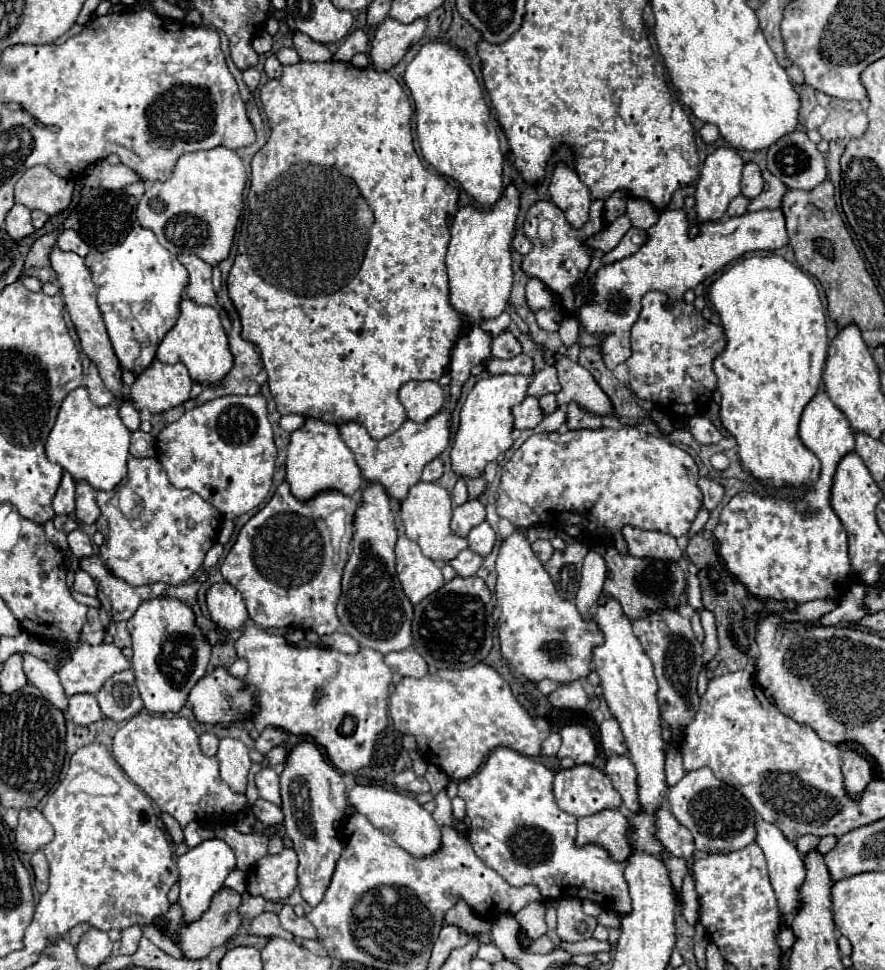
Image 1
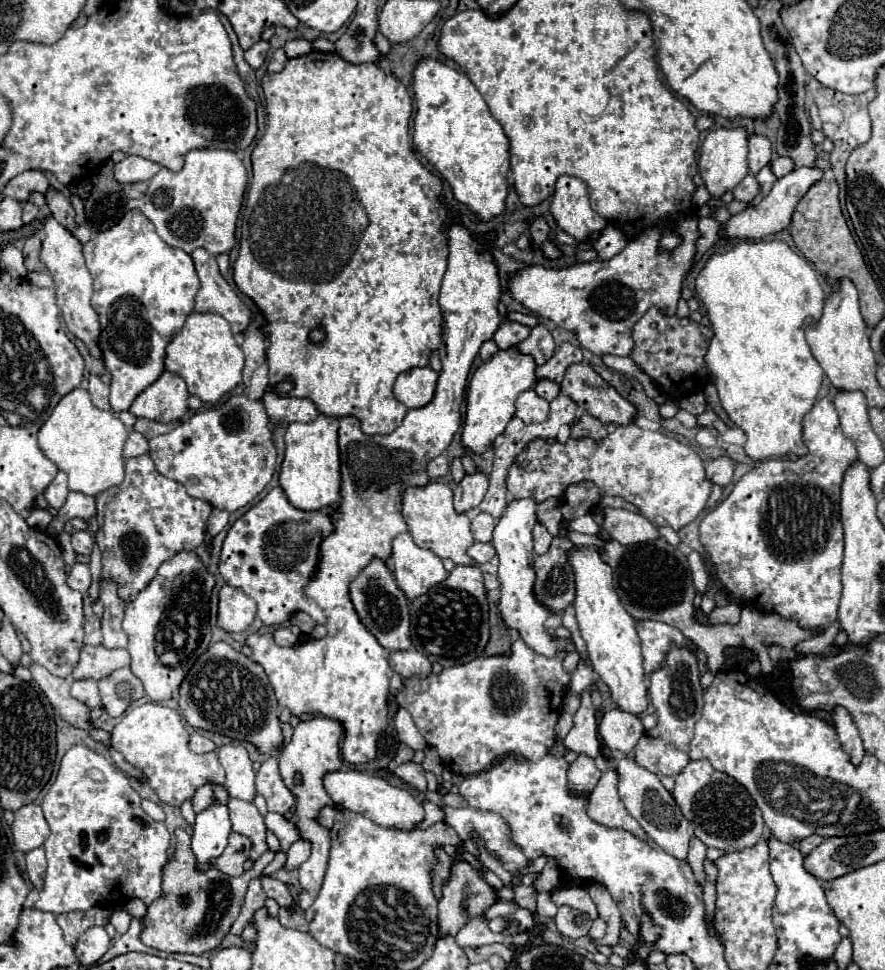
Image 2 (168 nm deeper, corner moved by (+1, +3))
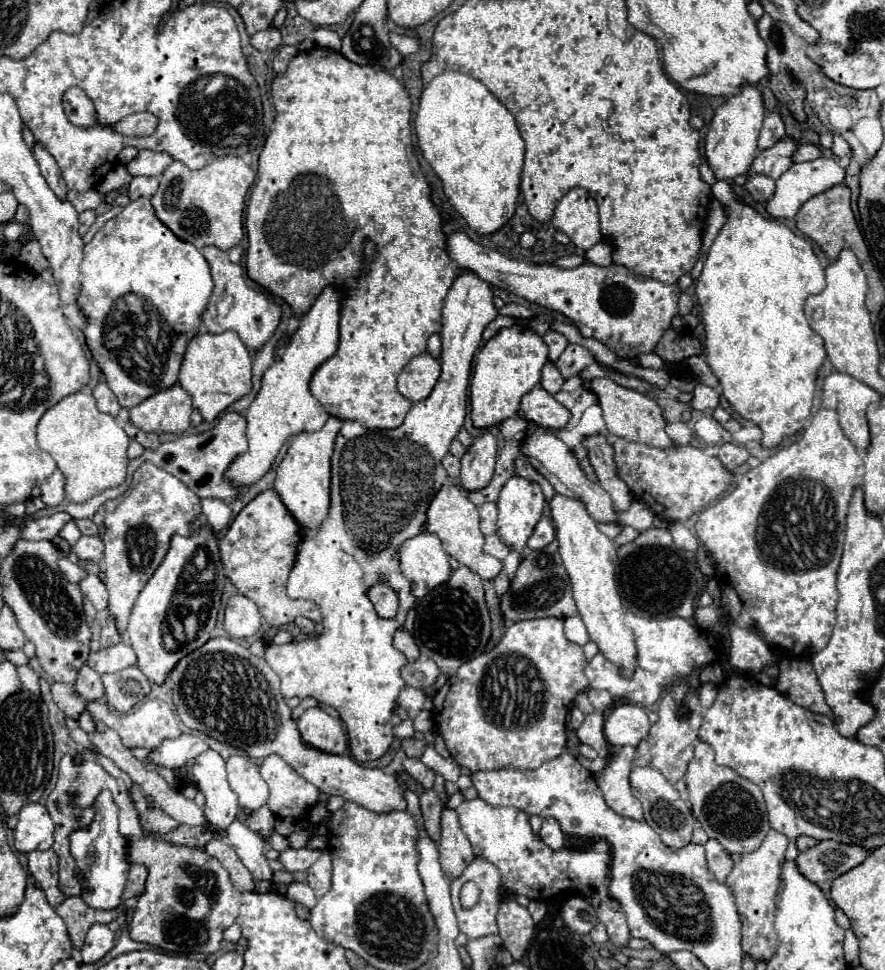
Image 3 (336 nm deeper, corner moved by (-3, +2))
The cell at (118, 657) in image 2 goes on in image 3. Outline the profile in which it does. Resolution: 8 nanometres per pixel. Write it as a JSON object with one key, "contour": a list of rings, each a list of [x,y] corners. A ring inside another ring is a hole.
{"contour":[[[118,643],[108,649],[100,649],[90,655],[88,665],[98,671],[100,675],[104,673],[116,673],[122,671],[130,665],[136,665],[136,653],[128,643]]]}

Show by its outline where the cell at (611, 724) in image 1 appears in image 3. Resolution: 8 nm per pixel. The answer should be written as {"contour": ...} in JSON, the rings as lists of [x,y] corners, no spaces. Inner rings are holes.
{"contour":[[[618,705],[604,723],[604,735],[612,745],[636,747],[650,731],[650,719],[640,705]]]}

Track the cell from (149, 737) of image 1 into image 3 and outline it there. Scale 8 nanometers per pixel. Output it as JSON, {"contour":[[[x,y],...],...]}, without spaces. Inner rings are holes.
{"contour":[[[150,699],[150,701],[142,703],[140,707],[136,707],[136,709],[130,711],[130,713],[110,711],[108,705],[106,705],[106,703],[100,703],[100,701],[88,701],[86,709],[88,709],[88,713],[90,713],[96,721],[100,721],[100,723],[108,725],[110,729],[114,729],[114,731],[122,737],[122,741],[124,741],[126,747],[144,747],[144,749],[150,751],[150,749],[158,747],[162,739],[166,739],[166,737],[174,739],[174,737],[178,737],[178,735],[182,733],[180,721],[178,721],[176,713],[172,711],[172,707],[170,707],[168,703],[164,703],[164,701],[158,701],[158,699]]]}

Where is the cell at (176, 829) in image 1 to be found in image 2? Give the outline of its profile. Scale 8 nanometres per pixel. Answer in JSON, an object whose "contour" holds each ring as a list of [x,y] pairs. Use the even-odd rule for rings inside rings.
{"contour":[[[176,828],[176,840],[176,852],[164,866],[164,894],[150,904],[150,910],[142,920],[144,930],[140,940],[150,948],[170,954],[204,954],[218,948],[222,938],[230,932],[230,926],[238,918],[244,904],[248,882],[262,874],[264,866],[272,862],[274,852],[266,850],[248,872],[234,878],[220,872],[216,866],[212,866],[208,872],[198,872],[194,868],[196,860],[190,850],[190,834],[182,828]]]}

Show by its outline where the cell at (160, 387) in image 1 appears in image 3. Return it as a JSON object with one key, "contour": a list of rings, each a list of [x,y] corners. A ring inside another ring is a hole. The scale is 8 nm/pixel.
{"contour":[[[180,387],[158,391],[140,405],[130,409],[130,421],[146,433],[174,433],[180,435],[190,427],[192,399]]]}

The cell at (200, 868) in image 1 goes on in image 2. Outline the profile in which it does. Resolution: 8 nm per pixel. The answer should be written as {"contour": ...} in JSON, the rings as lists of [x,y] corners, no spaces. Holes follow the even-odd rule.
{"contour":[[[214,786],[214,796],[216,804],[196,816],[192,834],[192,852],[196,856],[196,870],[200,872],[206,872],[212,862],[222,856],[228,844],[228,834],[232,832],[226,808],[228,792],[224,792],[220,786]]]}

